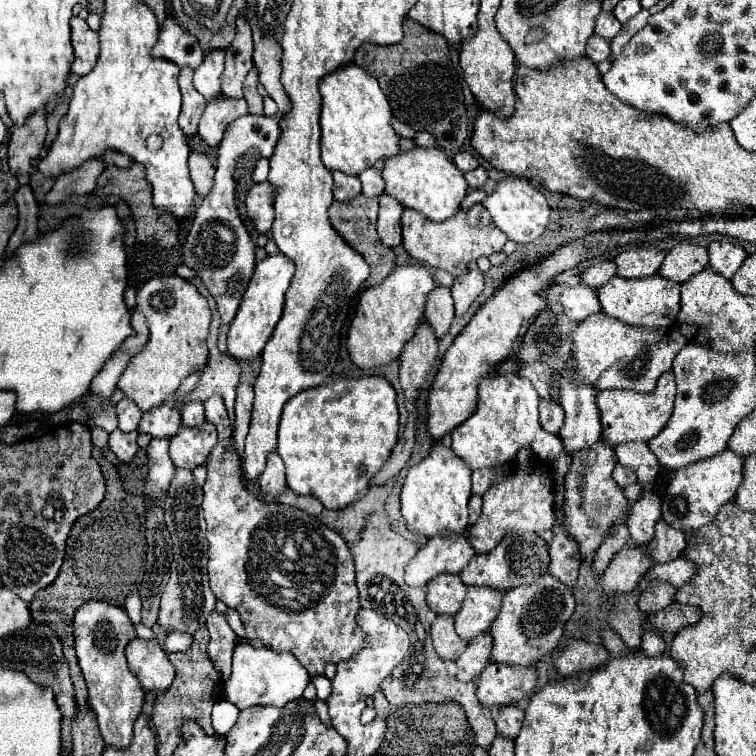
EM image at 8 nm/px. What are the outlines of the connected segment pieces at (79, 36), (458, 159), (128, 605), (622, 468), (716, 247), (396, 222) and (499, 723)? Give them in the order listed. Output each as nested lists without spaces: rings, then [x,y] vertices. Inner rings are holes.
[[[72,17],[72,47],[74,47],[74,61],[72,73],[86,75],[94,67],[98,59],[98,33],[88,27],[88,23],[80,17]]]
[[[460,151],[460,153],[456,153],[454,163],[456,163],[456,167],[458,167],[462,173],[472,171],[472,169],[476,169],[476,167],[480,165],[480,163],[478,163],[478,159],[476,159],[476,157],[472,157],[468,151]]]
[[[134,591],[134,593],[126,599],[124,609],[126,609],[130,621],[132,621],[134,625],[138,625],[138,623],[140,623],[140,613],[142,613],[142,597],[140,597],[140,591]]]
[[[620,463],[614,467],[612,477],[614,477],[614,481],[616,481],[620,487],[626,487],[626,485],[630,485],[630,483],[636,483],[636,473],[634,473],[634,469],[630,469],[630,467],[626,467],[626,465],[620,465]]]
[[[712,241],[708,245],[708,253],[710,253],[710,267],[726,279],[734,277],[734,273],[740,269],[740,265],[746,259],[746,251],[740,245],[728,241],[726,243]]]
[[[392,195],[380,197],[380,211],[378,211],[378,235],[388,247],[396,247],[402,243],[402,229],[400,229],[400,217],[402,217],[402,205]]]
[[[506,705],[500,709],[500,715],[496,719],[496,729],[500,735],[516,739],[522,727],[522,719],[524,719],[524,711],[518,705]]]

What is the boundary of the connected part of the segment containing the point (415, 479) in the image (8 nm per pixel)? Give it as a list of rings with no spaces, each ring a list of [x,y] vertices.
[[[442,443],[432,445],[430,453],[414,467],[410,467],[402,485],[402,515],[410,531],[422,533],[426,537],[464,533],[468,527],[468,499],[472,469],[462,461],[450,447]]]

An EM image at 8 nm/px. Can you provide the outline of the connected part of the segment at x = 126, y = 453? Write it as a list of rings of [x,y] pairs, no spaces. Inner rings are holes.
[[[120,429],[112,431],[110,433],[110,449],[116,453],[116,457],[120,461],[132,461],[132,457],[136,455],[138,451],[138,445],[136,445],[136,439],[138,439],[138,431],[132,431],[132,433],[124,433]]]

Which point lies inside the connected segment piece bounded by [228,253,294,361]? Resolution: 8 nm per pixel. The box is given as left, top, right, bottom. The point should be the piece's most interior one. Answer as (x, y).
(261, 307)

